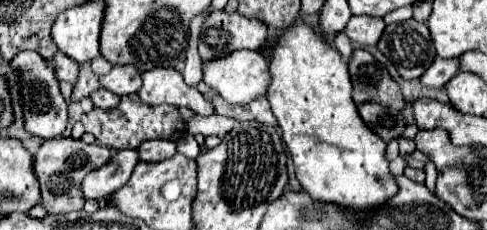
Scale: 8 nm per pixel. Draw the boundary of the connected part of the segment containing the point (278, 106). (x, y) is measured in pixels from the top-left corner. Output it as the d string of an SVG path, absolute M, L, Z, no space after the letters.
M292 24L282 30L270 60L270 88L266 98L272 112L282 128L282 138L292 154L296 178L310 196L324 202L336 202L344 208L356 212L370 212L370 208L386 202L396 192L394 176L388 170L388 160L384 156L386 142L378 138L362 118L358 116L356 104L352 100L352 82L348 74L348 64L342 60L340 52L322 36L320 30L308 24Z

